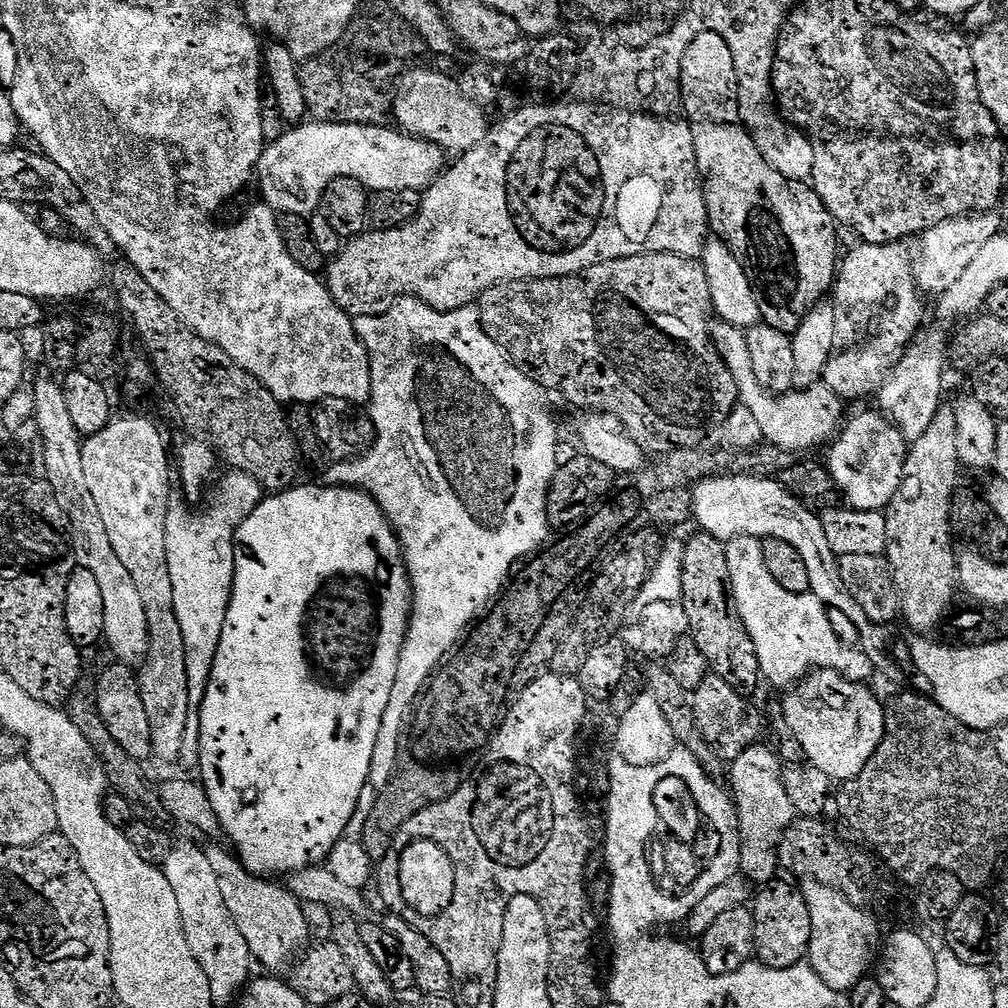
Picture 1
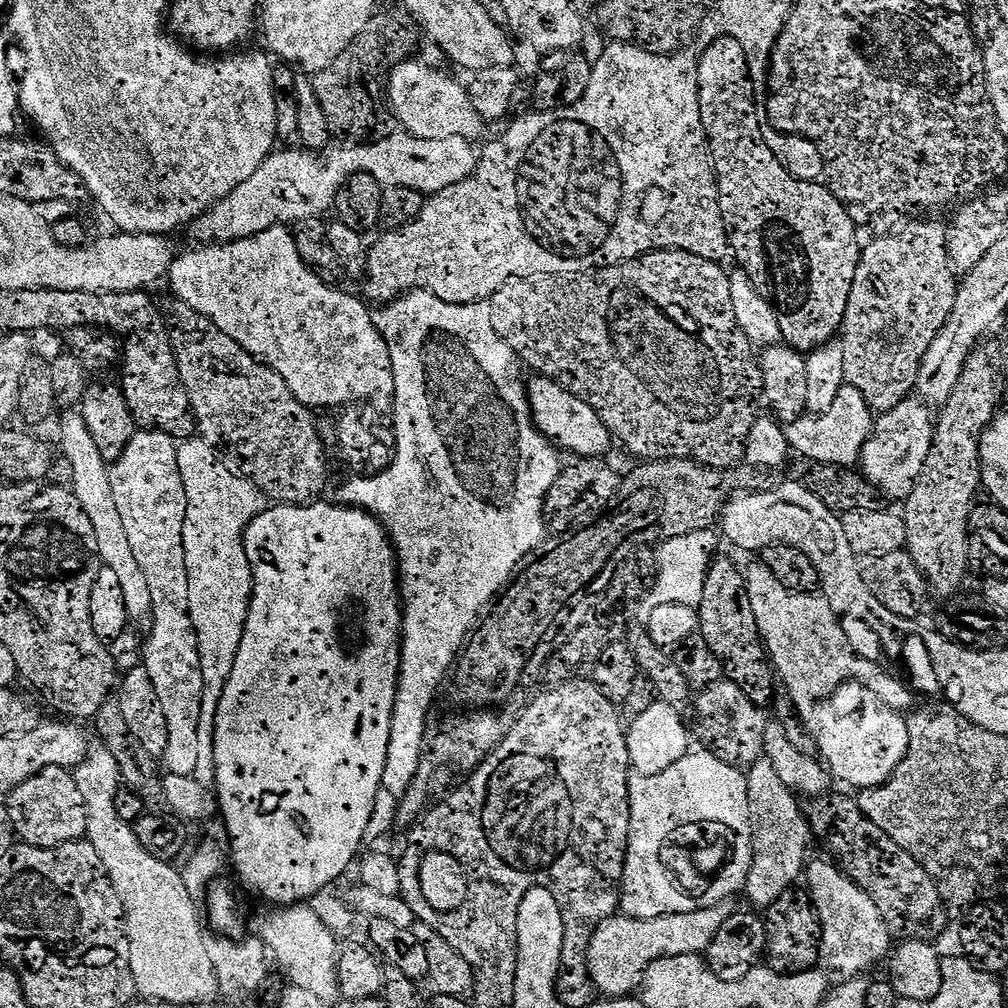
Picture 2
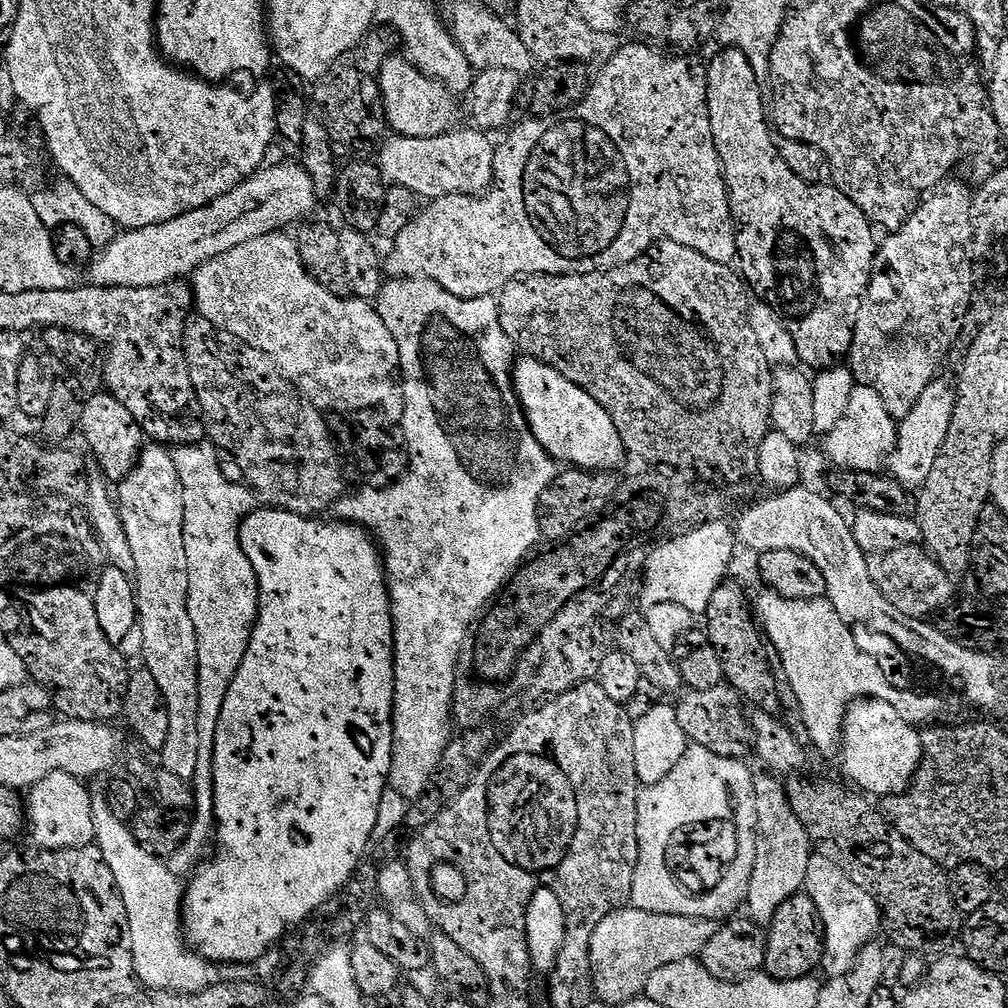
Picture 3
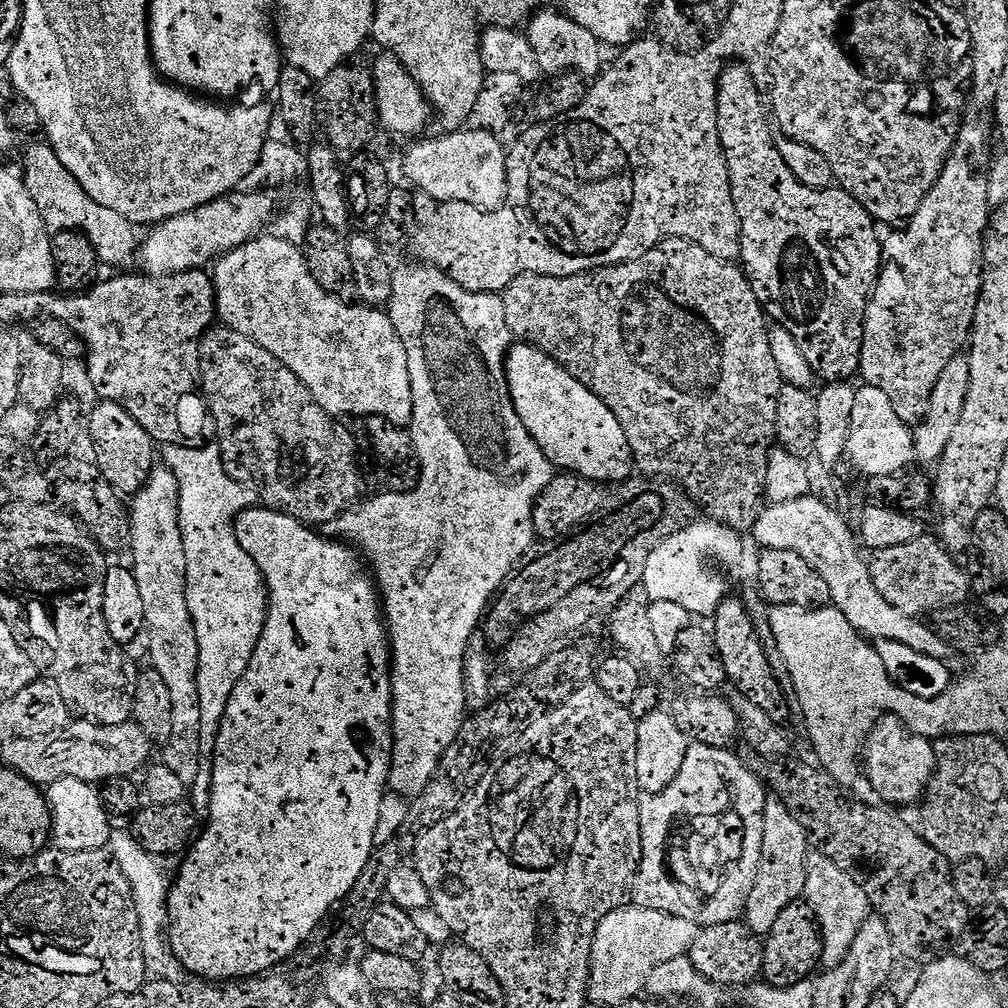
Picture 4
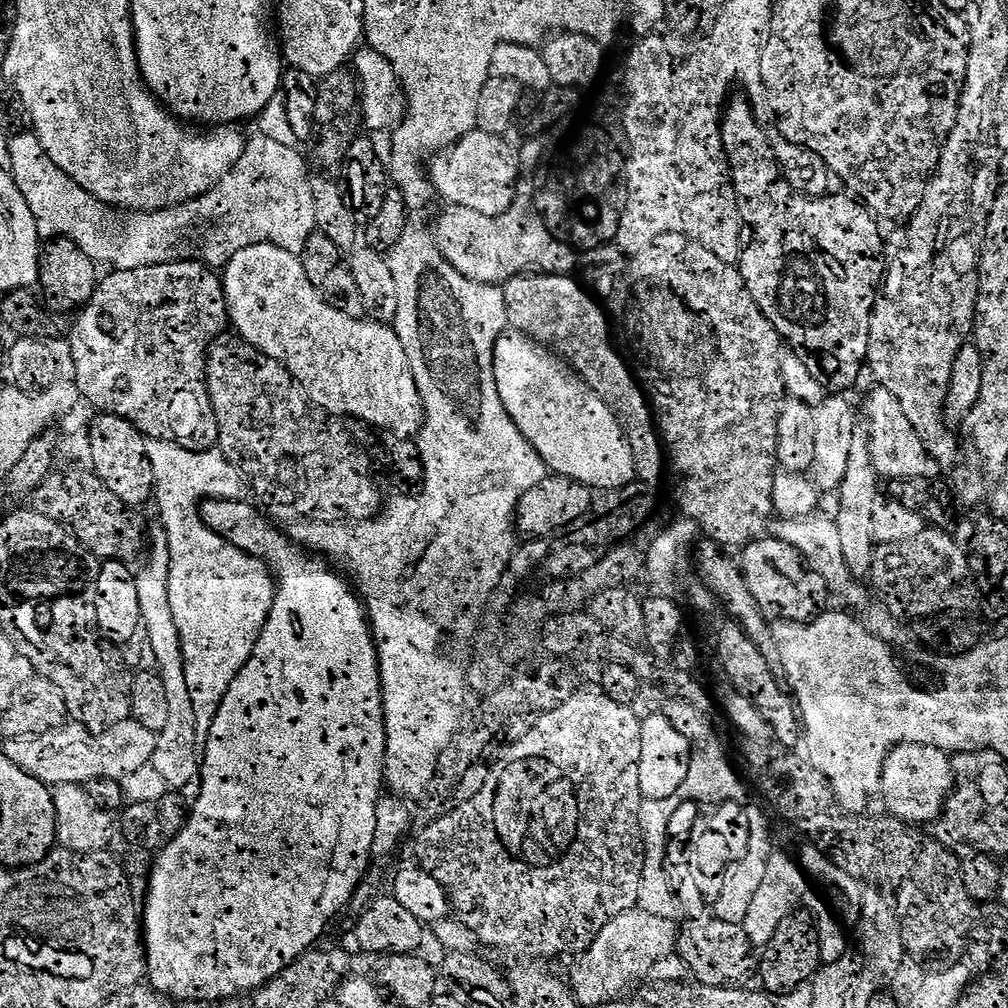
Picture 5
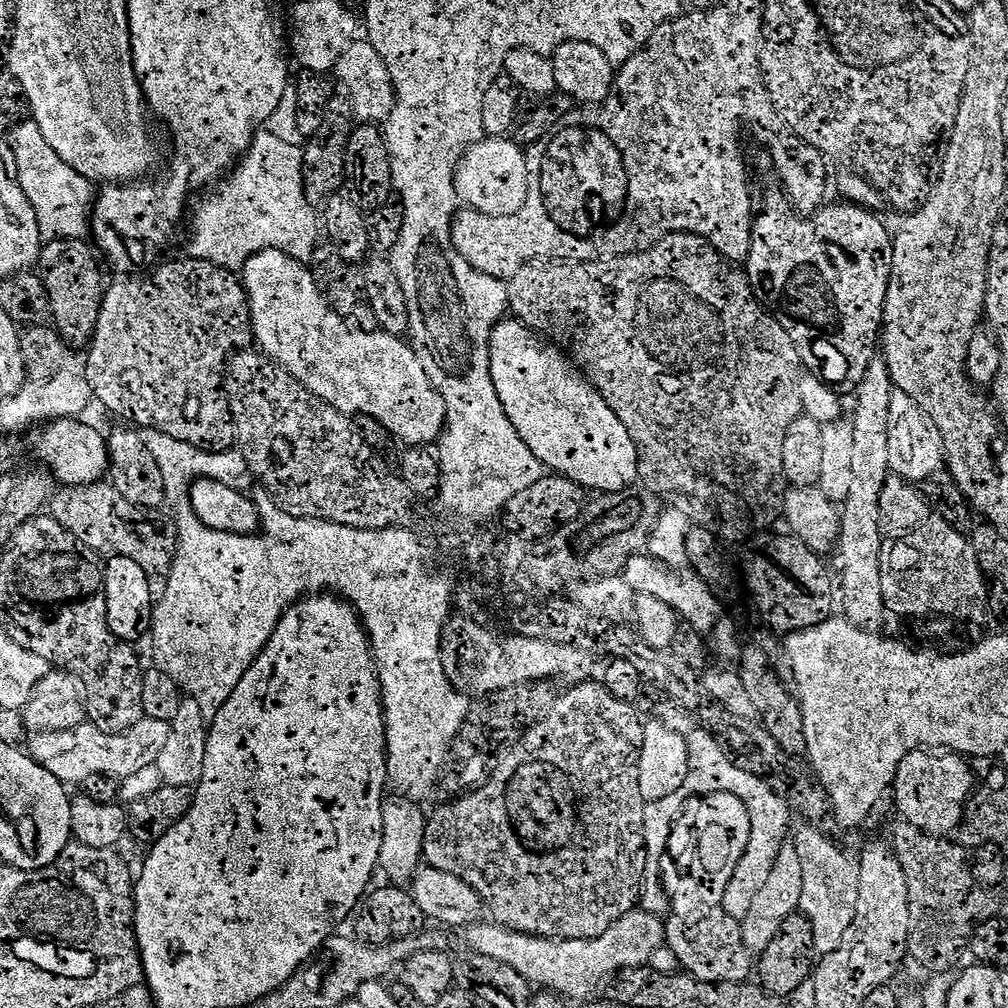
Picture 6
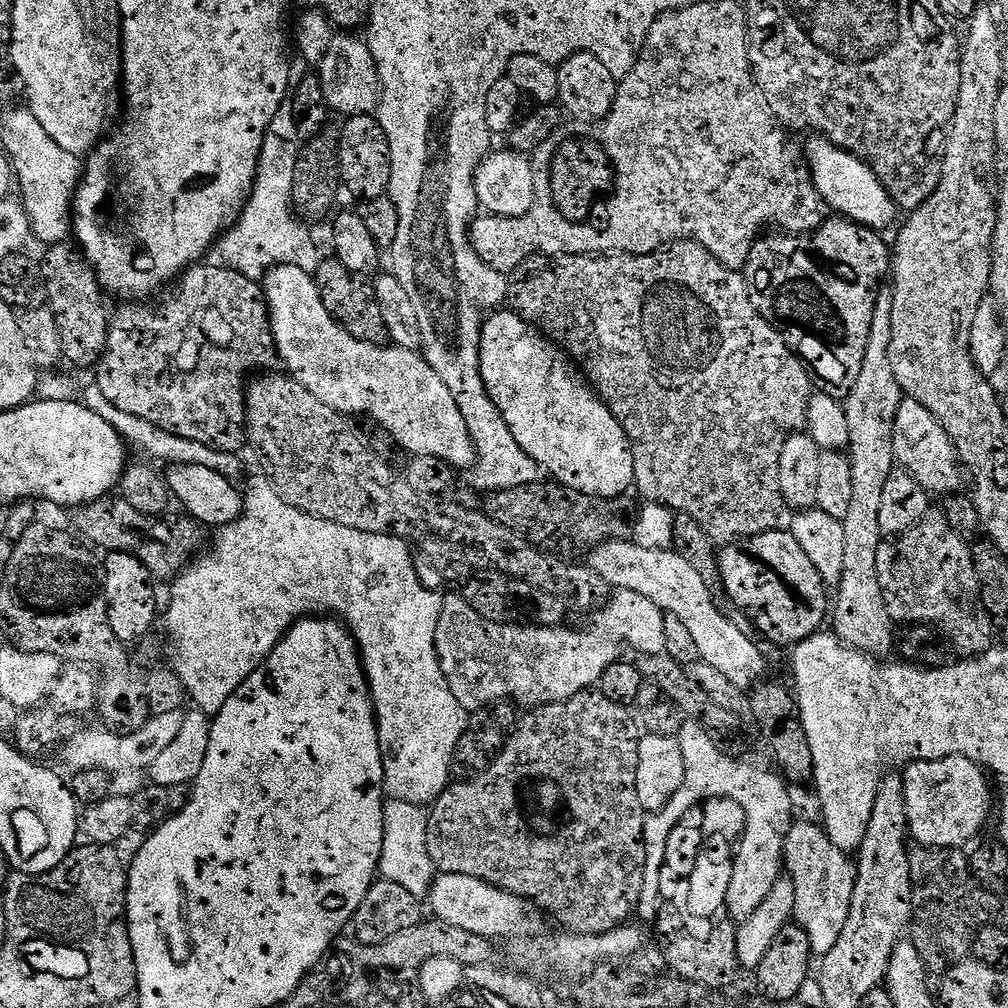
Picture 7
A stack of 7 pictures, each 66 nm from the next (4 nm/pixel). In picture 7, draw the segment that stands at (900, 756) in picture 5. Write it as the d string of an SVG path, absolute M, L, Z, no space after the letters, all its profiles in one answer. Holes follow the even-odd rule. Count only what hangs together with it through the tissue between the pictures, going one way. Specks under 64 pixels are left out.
M959 754L937 760L914 760L903 771L904 797L907 802L908 830L916 829L920 840L932 844L971 845L971 840L984 828L992 808L992 792L988 786L989 773L977 761Z

